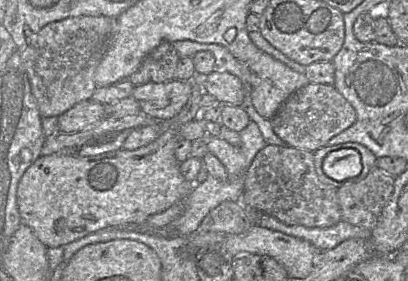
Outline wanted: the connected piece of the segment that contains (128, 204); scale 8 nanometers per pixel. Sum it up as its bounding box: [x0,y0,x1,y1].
[17,75,204,248]

